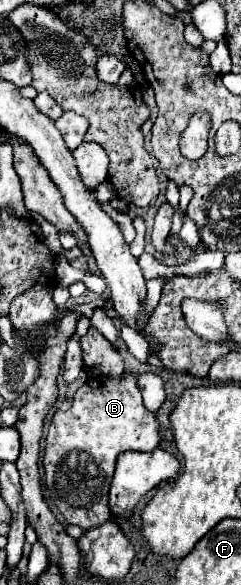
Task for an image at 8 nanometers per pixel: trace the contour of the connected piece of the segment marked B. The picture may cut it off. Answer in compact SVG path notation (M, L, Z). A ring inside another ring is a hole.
M134 375L120 377L90 377L74 395L74 403L68 411L56 411L52 423L48 427L46 437L46 453L44 453L44 497L50 501L54 509L62 513L66 523L78 525L84 531L100 527L110 519L108 507L108 487L114 475L116 457L124 451L154 451L160 445L160 423L154 413L150 413L136 385Z

